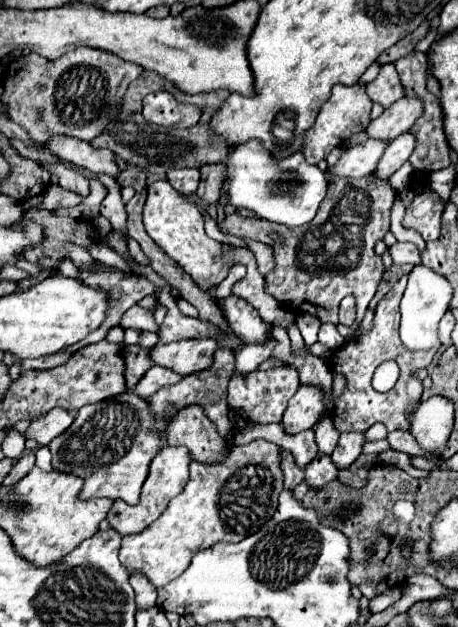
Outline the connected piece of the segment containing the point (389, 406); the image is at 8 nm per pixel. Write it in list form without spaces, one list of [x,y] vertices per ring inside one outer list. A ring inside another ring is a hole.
[[[403,276],[393,286],[393,290],[383,300],[379,300],[379,304],[375,308],[373,326],[371,326],[371,330],[367,334],[357,336],[355,342],[349,342],[347,346],[343,344],[341,348],[331,352],[331,362],[329,362],[331,372],[333,374],[341,374],[345,378],[343,394],[335,400],[335,408],[331,412],[333,426],[339,432],[351,432],[351,430],[365,432],[375,422],[385,424],[389,432],[391,430],[409,430],[411,428],[409,418],[415,412],[415,408],[419,404],[419,398],[421,398],[421,392],[423,392],[421,380],[413,378],[411,372],[419,370],[419,368],[427,368],[431,364],[437,350],[434,348],[428,351],[407,350],[401,344],[401,340],[399,340],[401,318],[399,303],[405,284],[407,284],[407,276]],[[407,352],[411,354],[409,362],[407,362]],[[387,360],[395,360],[399,364],[399,368],[401,368],[401,374],[399,374],[399,380],[397,380],[395,388],[391,392],[387,392],[387,394],[381,394],[381,392],[375,392],[371,388],[371,376],[373,376],[377,366]],[[405,424],[409,424],[409,426],[405,426]]]

